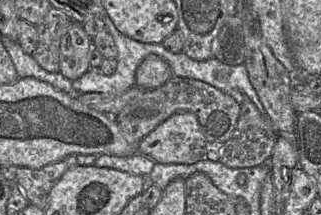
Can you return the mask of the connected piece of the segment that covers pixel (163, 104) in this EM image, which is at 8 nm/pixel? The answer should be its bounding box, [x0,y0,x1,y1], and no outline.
[116,76,241,143]

